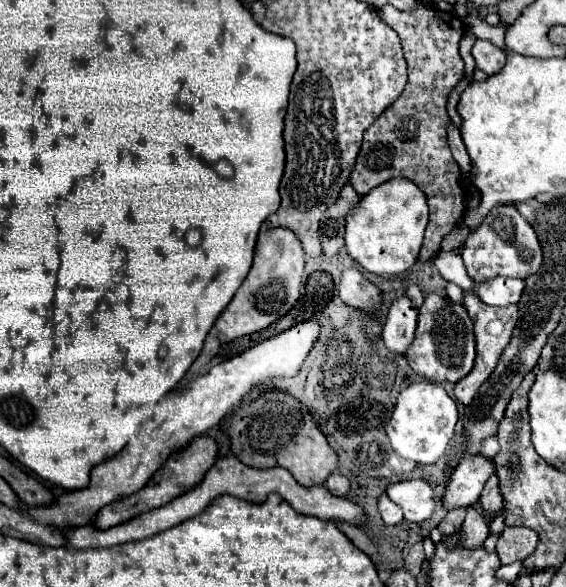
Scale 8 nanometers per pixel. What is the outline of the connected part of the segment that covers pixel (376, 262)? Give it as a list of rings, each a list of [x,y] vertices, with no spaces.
[[[395,178],[369,190],[345,218],[345,246],[357,264],[373,274],[401,274],[417,260],[427,226],[427,200],[423,192],[405,178]]]

